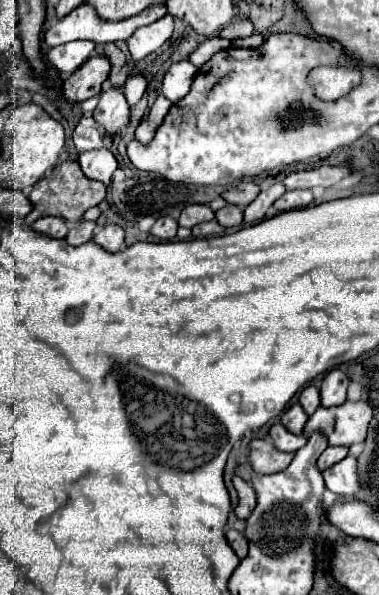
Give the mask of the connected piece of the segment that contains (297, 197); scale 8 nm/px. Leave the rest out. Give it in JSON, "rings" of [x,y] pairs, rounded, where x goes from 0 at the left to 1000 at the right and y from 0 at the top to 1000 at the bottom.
{"rings":[[[755,319],[734,339],[723,339],[723,350],[734,356],[776,353],[776,350],[807,350],[823,343],[823,323],[818,319]]]}

